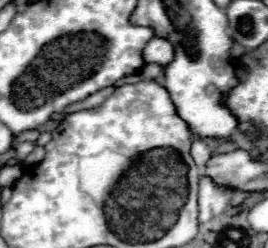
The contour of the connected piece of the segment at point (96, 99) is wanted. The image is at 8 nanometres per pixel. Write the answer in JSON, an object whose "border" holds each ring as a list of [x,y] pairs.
{"border":[[[110,86],[110,88],[102,88],[102,90],[98,90],[96,94],[88,96],[86,100],[70,104],[70,106],[64,110],[64,114],[72,114],[72,112],[78,112],[78,110],[88,110],[88,108],[96,108],[96,106],[100,106],[100,104],[102,104],[102,102],[104,102],[112,92],[114,92],[112,86]]]}

